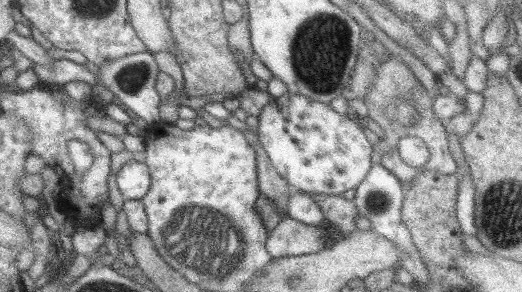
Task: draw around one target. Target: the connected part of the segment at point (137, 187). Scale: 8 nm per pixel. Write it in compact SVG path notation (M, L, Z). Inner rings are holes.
M130 159L119 169L116 181L125 200L141 200L150 188L152 177L145 162Z

